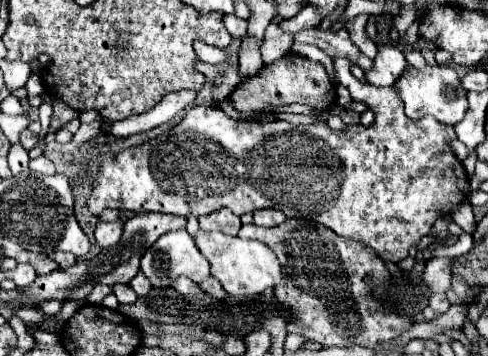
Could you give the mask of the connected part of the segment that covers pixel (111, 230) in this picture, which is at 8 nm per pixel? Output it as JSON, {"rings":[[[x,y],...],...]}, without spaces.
{"rings":[[[99,221],[97,229],[95,229],[95,241],[101,249],[105,249],[105,247],[115,245],[121,239],[121,233],[123,233],[123,223]]]}

